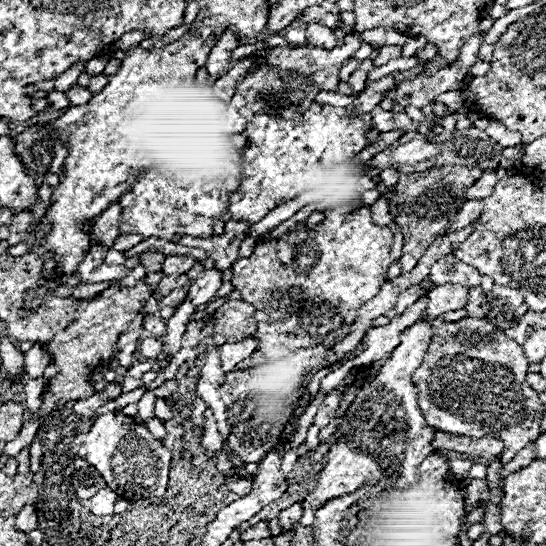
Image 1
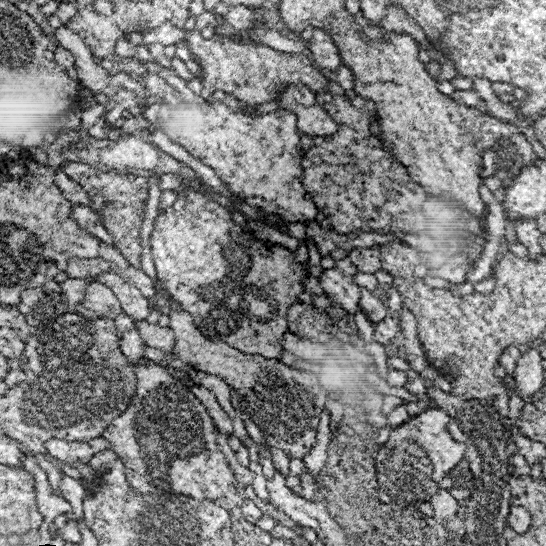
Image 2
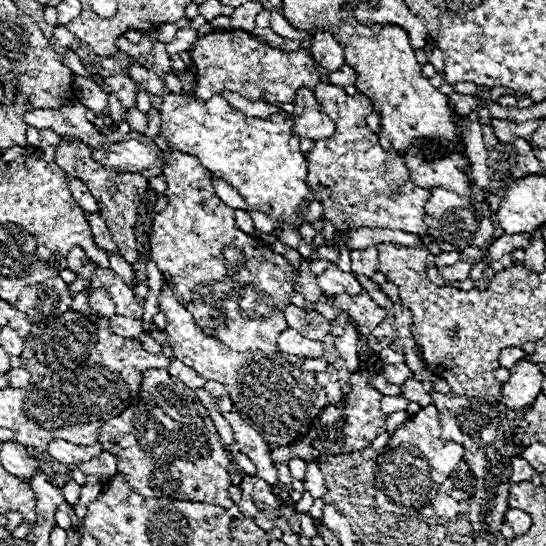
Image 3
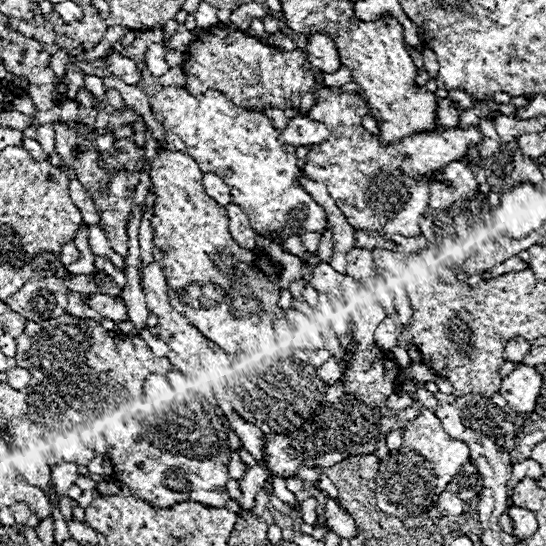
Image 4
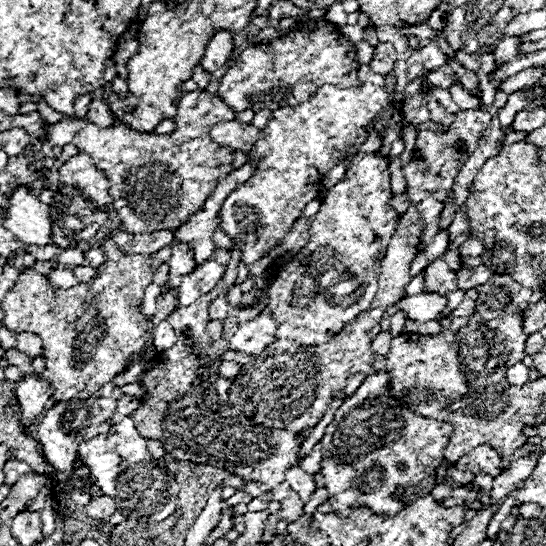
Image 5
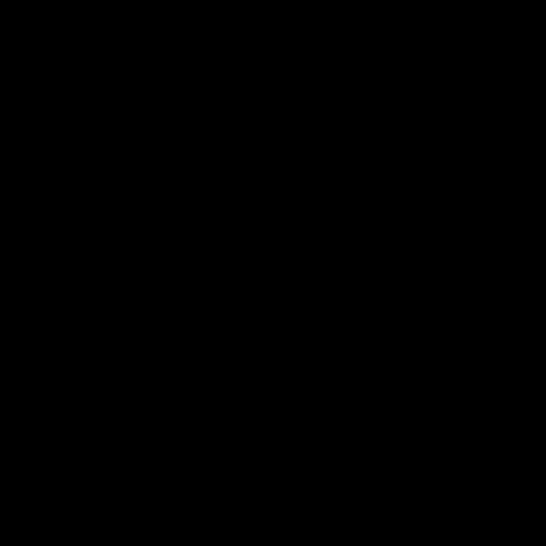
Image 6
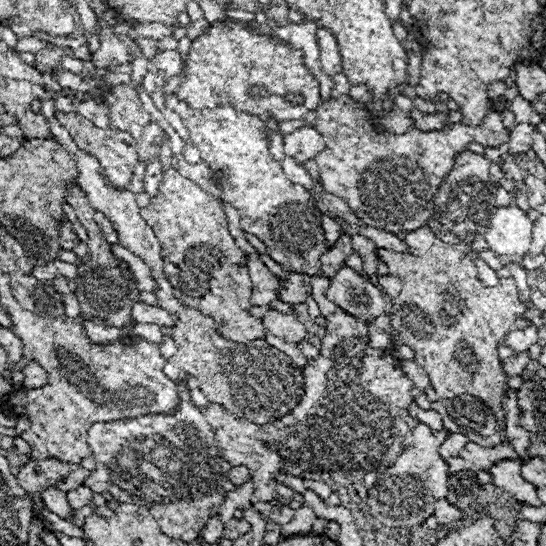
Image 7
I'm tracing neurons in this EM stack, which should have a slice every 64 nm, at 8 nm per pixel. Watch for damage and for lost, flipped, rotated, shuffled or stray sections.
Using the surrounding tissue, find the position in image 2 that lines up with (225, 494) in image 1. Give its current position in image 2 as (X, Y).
(320, 494)

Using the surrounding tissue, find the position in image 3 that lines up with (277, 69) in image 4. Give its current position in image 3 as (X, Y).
(282, 67)

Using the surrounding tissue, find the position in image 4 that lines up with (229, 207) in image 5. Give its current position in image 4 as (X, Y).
(311, 209)

